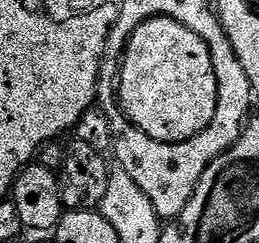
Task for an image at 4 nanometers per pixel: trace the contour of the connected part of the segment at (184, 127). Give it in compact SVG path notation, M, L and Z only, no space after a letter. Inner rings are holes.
M150 18L138 26L129 39L119 68L118 104L130 123L153 140L161 143L178 144L190 140L202 132L216 113L219 85L212 64L208 45L192 29L180 24L174 18Z

